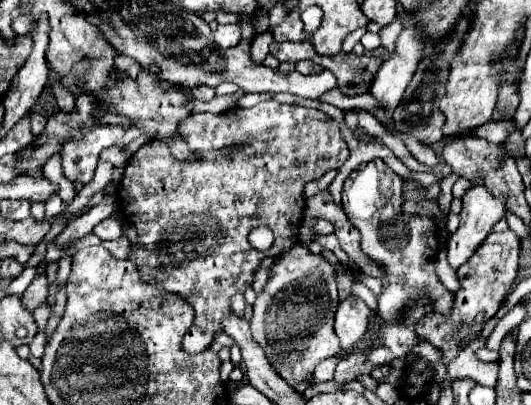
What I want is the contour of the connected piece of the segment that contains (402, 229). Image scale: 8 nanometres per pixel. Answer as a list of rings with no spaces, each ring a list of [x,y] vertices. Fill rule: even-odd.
[[[376,158],[352,170],[342,188],[342,206],[350,222],[362,234],[362,250],[364,254],[368,254],[372,260],[386,268],[386,276],[382,278],[384,292],[378,296],[376,314],[380,314],[380,322],[370,324],[370,330],[378,332],[378,348],[374,348],[366,360],[360,350],[356,350],[348,358],[342,358],[336,364],[334,374],[334,380],[338,384],[346,384],[350,380],[356,380],[358,376],[366,376],[374,370],[374,366],[390,364],[394,358],[406,358],[408,348],[422,342],[420,338],[416,338],[414,328],[406,328],[400,322],[402,310],[412,294],[416,292],[430,294],[430,298],[434,298],[432,312],[450,314],[452,310],[454,294],[446,290],[444,284],[440,284],[434,272],[438,234],[436,230],[432,230],[432,222],[424,222],[424,218],[408,218],[408,214],[400,212],[400,202],[404,198],[402,184],[404,184],[402,178],[390,166],[384,160]]]

